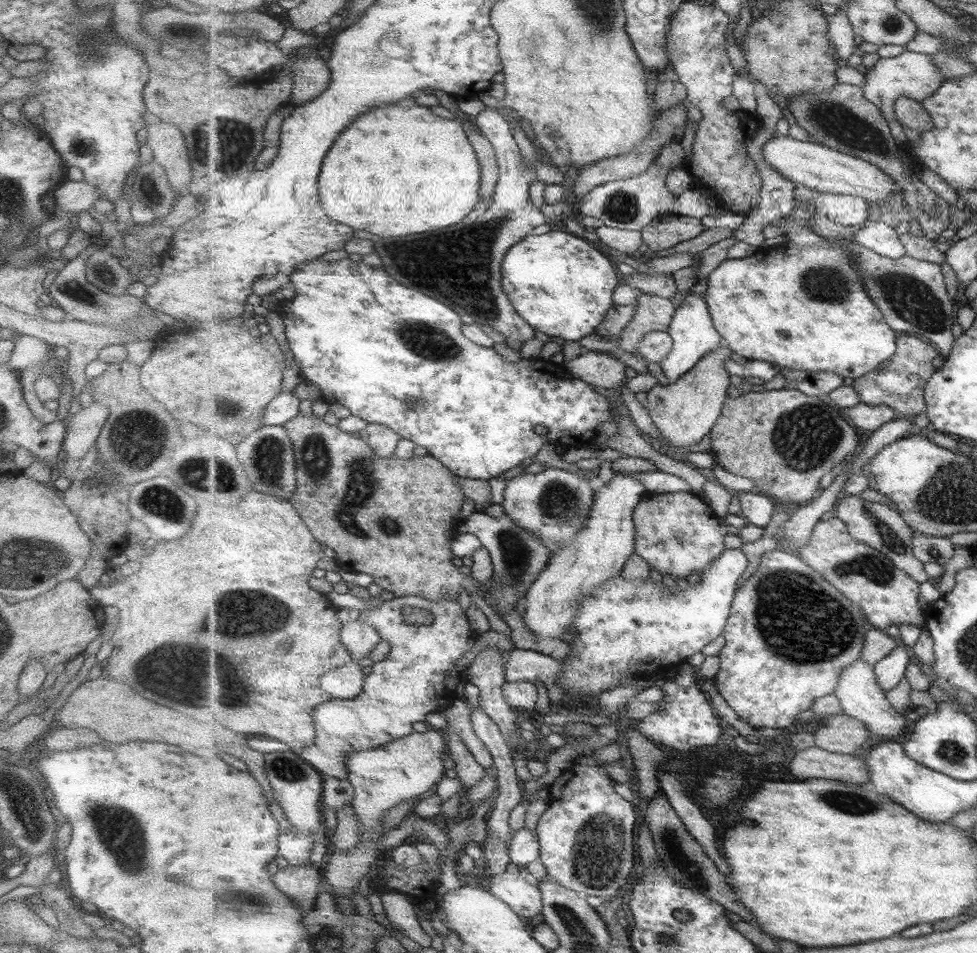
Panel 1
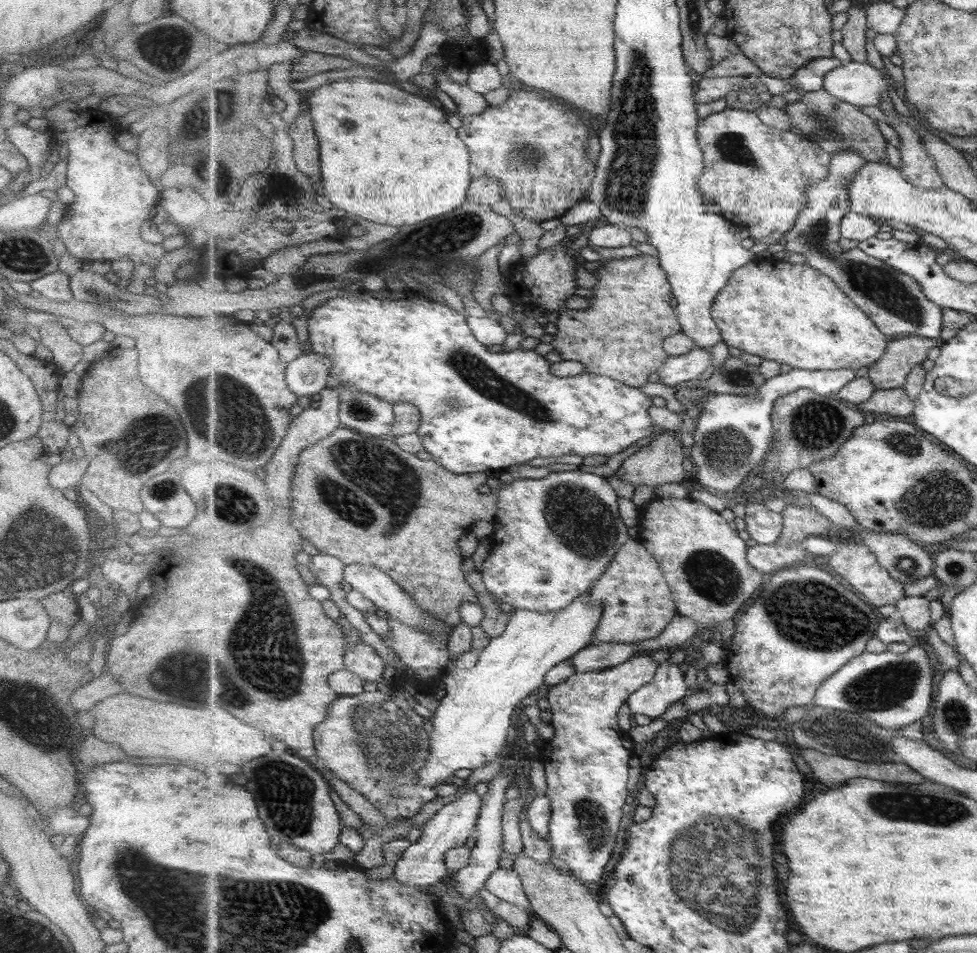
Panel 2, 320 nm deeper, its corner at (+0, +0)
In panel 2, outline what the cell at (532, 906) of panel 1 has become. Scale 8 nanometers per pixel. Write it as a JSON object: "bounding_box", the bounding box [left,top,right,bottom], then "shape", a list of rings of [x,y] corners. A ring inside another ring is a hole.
{"bounding_box":[486,868,532,911],"shape":[[[499,868],[493,872],[486,882],[486,889],[495,897],[517,906],[520,910],[526,911],[527,908],[532,907],[522,878],[514,868]]]}

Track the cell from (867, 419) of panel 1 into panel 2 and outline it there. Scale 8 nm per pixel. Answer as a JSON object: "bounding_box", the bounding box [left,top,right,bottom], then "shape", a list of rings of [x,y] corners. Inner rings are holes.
{"bounding_box":[858,386,916,419],"shape":[[[903,386],[889,390],[876,389],[868,401],[858,405],[862,411],[871,412],[876,417],[899,419],[914,415],[916,402]]]}

